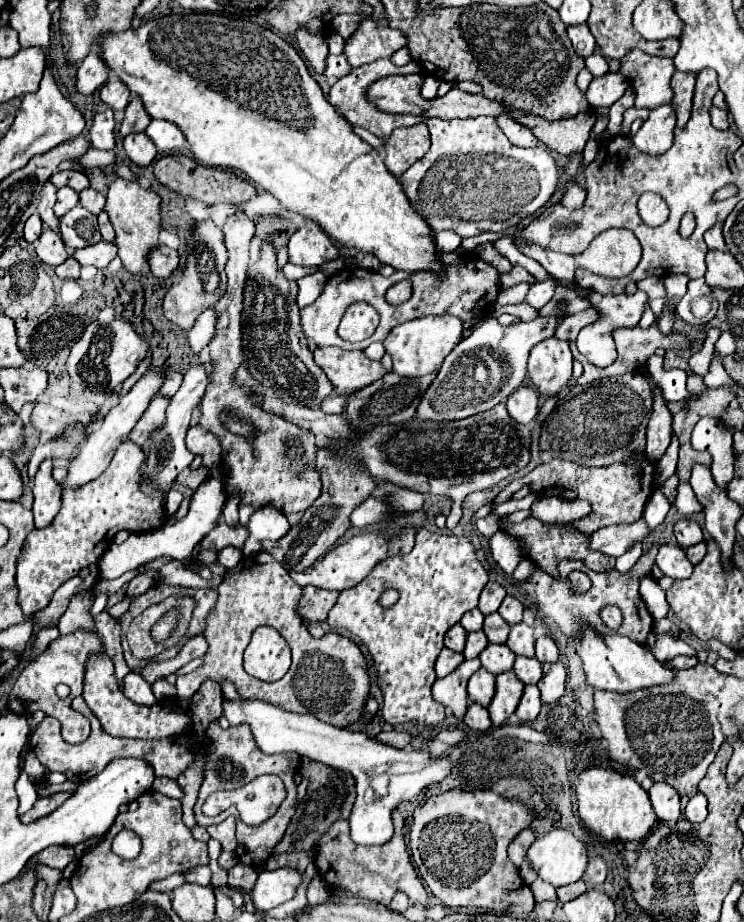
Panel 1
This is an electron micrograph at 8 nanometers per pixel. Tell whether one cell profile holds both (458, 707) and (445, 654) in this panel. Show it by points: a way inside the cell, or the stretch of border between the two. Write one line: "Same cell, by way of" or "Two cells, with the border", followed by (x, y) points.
Two cells, with the border (437, 678), (442, 679), (442, 677), (446, 677), (446, 675), (449, 675), (450, 673), (452, 673), (452, 671), (455, 671), (465, 661), (465, 659)

